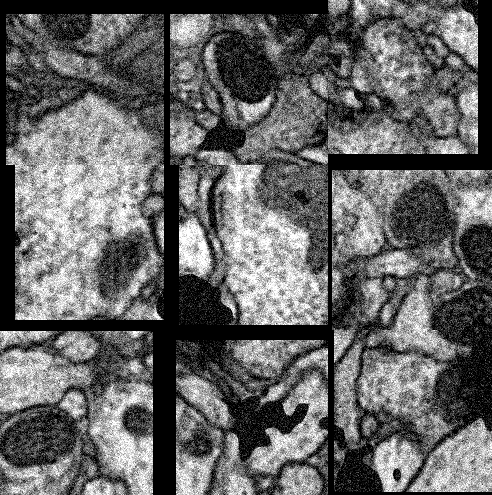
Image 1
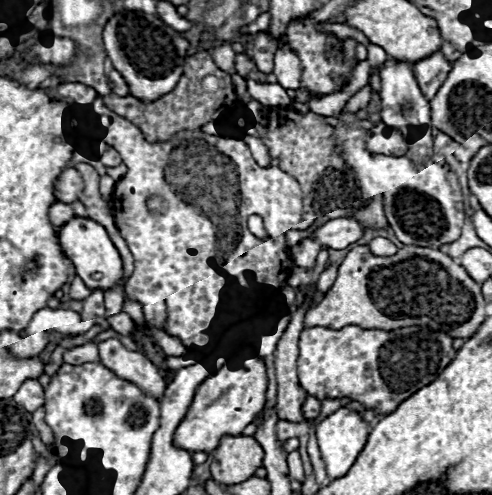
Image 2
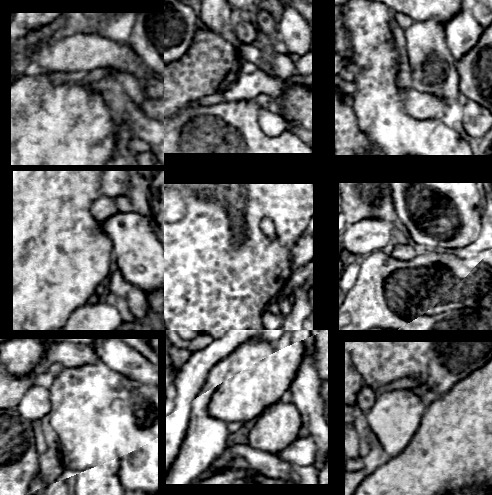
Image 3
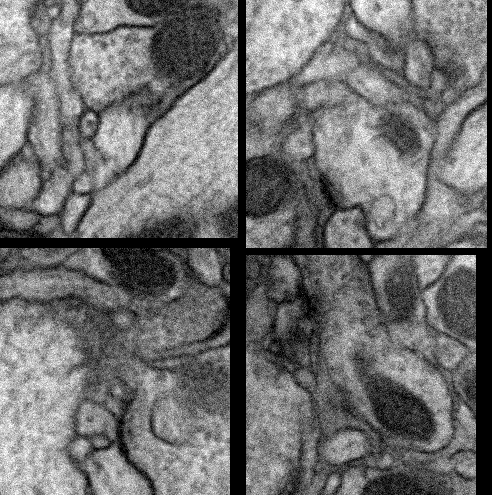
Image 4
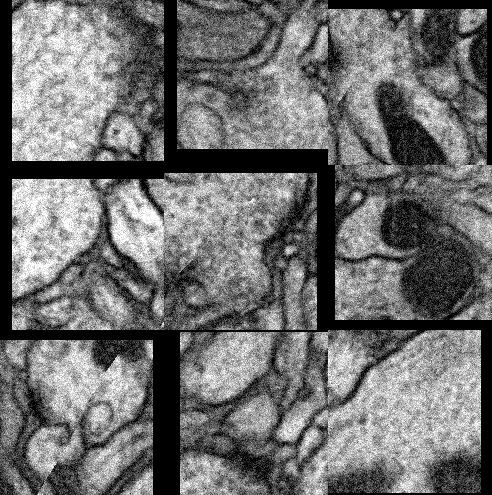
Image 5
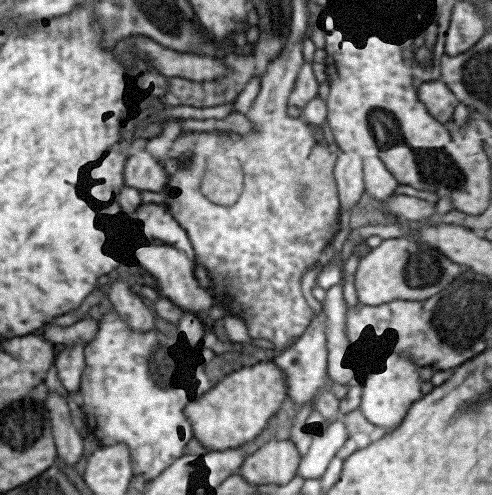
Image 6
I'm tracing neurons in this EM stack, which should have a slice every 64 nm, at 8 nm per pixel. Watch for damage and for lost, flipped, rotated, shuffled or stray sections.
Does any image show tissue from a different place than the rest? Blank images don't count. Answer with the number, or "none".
none

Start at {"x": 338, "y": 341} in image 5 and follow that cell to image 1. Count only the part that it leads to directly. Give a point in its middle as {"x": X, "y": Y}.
{"x": 396, "y": 461}

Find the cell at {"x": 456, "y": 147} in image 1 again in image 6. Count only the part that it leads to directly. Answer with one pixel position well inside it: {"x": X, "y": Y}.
{"x": 440, "y": 102}

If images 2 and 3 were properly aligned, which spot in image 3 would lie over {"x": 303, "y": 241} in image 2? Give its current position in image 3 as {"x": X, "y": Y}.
{"x": 296, "y": 249}

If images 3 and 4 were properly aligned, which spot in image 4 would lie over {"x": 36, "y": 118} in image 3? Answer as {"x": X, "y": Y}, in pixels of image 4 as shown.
{"x": 2, "y": 354}

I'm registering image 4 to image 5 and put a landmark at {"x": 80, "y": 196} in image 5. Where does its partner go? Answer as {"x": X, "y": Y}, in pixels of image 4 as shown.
{"x": 62, "y": 470}

